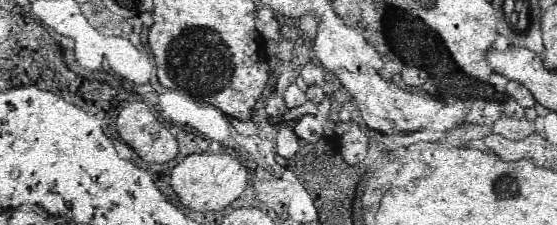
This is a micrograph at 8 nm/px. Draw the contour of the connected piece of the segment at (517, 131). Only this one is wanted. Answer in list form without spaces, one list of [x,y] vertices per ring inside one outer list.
[[[499,118],[493,124],[493,132],[509,140],[521,140],[521,138],[531,136],[535,132],[535,126],[527,118]]]

